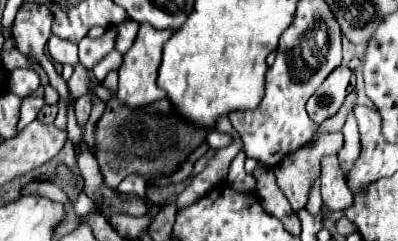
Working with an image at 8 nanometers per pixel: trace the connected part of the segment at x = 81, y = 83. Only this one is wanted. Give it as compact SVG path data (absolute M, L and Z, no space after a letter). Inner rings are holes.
M77 64L73 76L71 76L71 80L69 80L67 84L69 84L69 90L71 90L71 98L73 98L73 100L79 98L79 96L83 96L83 94L87 94L87 88L89 88L87 70L85 70L81 64Z

